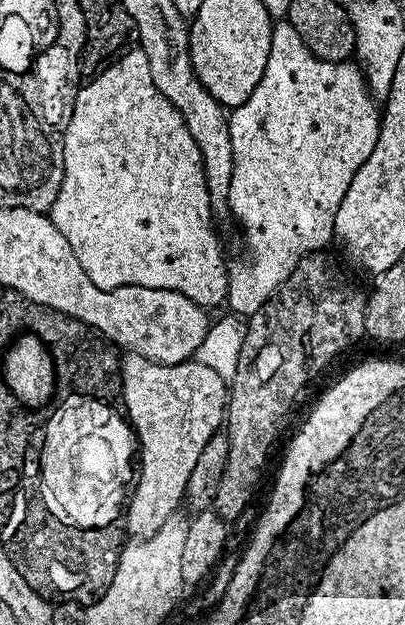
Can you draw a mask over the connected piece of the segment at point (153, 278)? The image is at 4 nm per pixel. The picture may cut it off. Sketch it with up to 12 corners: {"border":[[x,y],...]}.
{"border":[[127,50],[50,220],[92,285],[226,303],[200,149]]}

